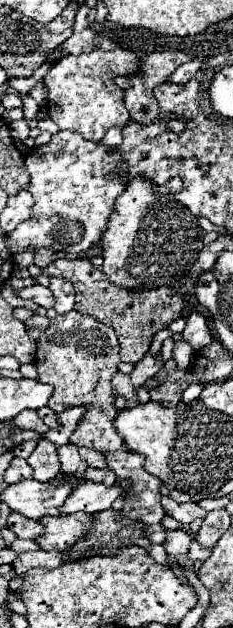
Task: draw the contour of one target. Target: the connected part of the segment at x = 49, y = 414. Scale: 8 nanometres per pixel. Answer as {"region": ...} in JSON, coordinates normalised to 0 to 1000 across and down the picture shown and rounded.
{"region":[[[185,648],[185,651],[167,651],[159,658],[167,658],[167,664],[185,667],[185,674],[193,674],[202,680],[219,680],[219,683],[245,683],[245,680],[253,680],[253,674],[245,674],[245,658],[236,658],[227,651]]]}

